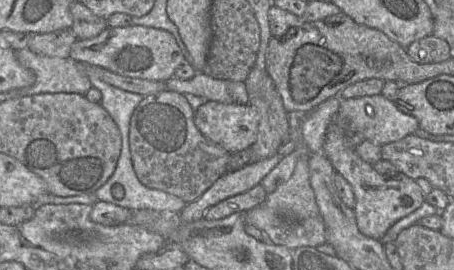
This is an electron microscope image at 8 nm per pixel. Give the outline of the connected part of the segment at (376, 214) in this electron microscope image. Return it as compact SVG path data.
M335 117L325 135L324 154L335 171L341 174L352 187L355 196L353 211L359 231L369 238L380 241L394 223L425 202L425 195L415 180L405 174L401 172L380 174L371 164L363 161L355 151L357 143L362 140L365 139L350 133L346 124Z

